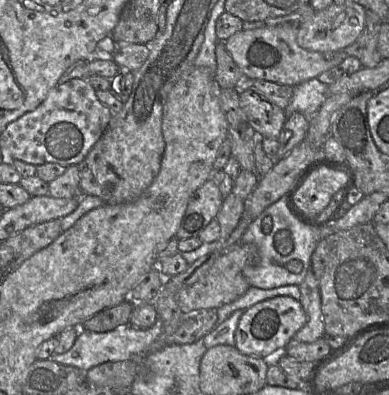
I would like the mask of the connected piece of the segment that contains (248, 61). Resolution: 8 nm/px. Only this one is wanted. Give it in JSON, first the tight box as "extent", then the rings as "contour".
{"extent":[225,26,348,86],"contour":[[[264,26],[240,30],[225,40],[225,47],[244,77],[291,86],[318,77],[348,56],[343,49],[328,53],[304,49],[297,43],[297,33],[298,28],[292,26]]]}

